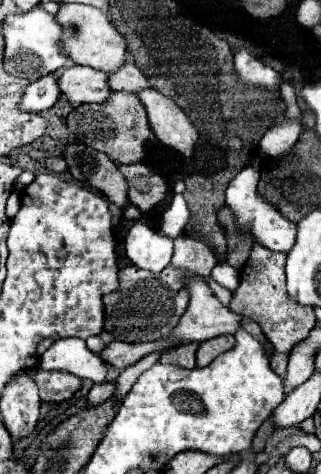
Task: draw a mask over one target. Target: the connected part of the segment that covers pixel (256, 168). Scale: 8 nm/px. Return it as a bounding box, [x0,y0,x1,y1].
[226,163,296,253]

